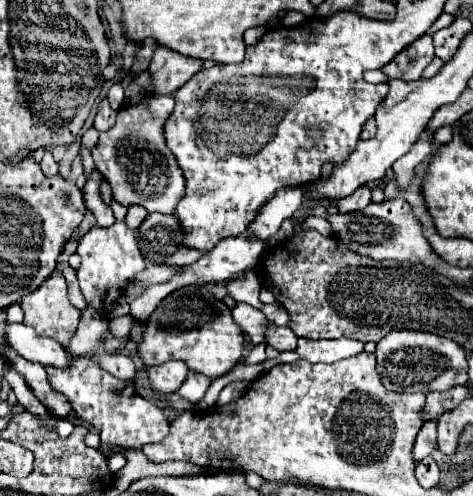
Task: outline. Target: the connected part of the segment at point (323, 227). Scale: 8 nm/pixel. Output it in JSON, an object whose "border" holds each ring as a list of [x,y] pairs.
{"border":[[[308,217],[306,221],[302,221],[302,225],[300,225],[300,229],[316,229],[318,233],[322,233],[322,235],[332,235],[332,225],[328,223],[328,219],[326,217]]]}

